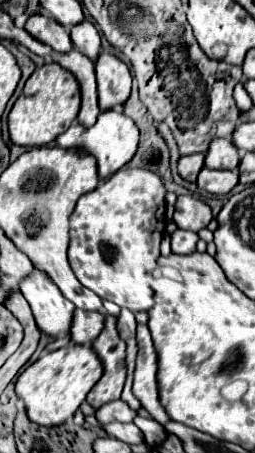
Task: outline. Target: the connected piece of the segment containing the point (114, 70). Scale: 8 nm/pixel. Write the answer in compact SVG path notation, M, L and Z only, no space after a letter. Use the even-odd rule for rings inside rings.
M101 53L95 61L99 109L111 111L125 105L131 95L131 73L123 61L109 53Z

